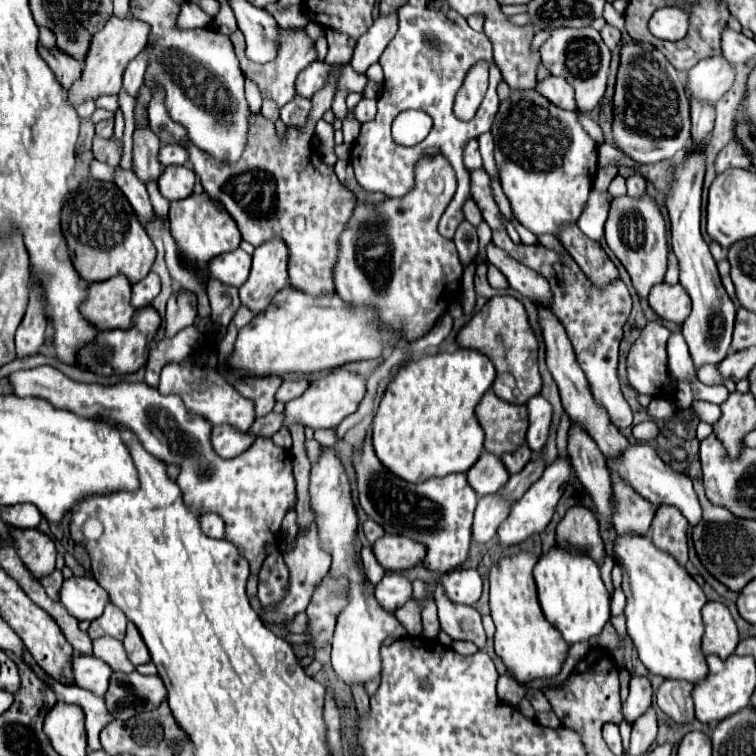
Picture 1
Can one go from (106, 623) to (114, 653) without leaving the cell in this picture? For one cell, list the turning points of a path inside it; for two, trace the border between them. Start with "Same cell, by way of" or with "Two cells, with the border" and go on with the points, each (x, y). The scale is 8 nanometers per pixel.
Two cells, with the border (92, 639), (97, 639), (103, 636), (112, 636), (113, 638), (117, 638), (117, 640), (123, 641)

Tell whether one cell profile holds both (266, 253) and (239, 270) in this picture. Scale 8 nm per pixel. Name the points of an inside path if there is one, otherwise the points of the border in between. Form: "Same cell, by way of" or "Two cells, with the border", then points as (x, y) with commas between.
Two cells, with the border (238, 287), (241, 287), (249, 277), (252, 268), (252, 256)

